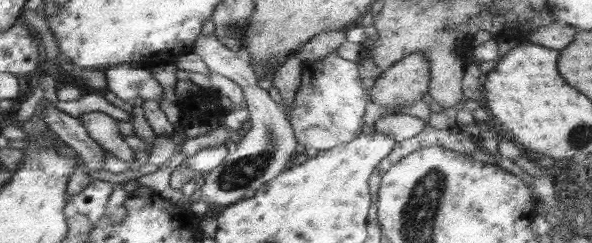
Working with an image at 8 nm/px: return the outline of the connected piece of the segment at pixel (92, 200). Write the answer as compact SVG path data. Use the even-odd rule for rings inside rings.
M91 179L88 186L85 186L76 196L67 196L65 210L67 212L84 214L95 225L104 216L105 206L112 190L117 185L103 182L98 179Z

